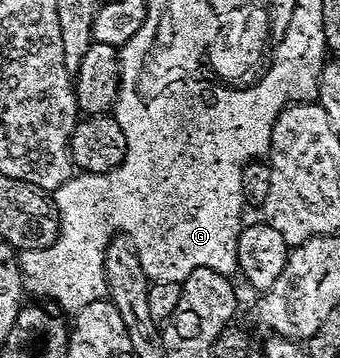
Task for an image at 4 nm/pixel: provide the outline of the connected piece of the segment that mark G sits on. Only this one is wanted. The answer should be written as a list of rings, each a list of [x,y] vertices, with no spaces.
[[[288,19],[286,21],[284,37],[274,45],[275,54],[269,60],[269,62],[275,65],[275,68],[272,68],[268,63],[263,72],[264,76],[256,84],[249,85],[248,88],[237,88],[241,86],[211,86],[211,100],[195,100],[195,96],[191,96],[191,92],[187,92],[187,96],[179,96],[179,100],[157,100],[154,96],[150,98],[141,96],[138,100],[131,100],[131,92],[127,92],[127,88],[119,88],[119,98],[113,115],[115,120],[123,120],[123,124],[127,124],[125,158],[113,170],[98,174],[83,174],[78,177],[80,180],[78,178],[66,180],[60,188],[55,189],[53,199],[55,208],[59,212],[60,233],[58,238],[53,242],[53,246],[33,248],[24,251],[19,257],[19,270],[23,273],[23,278],[30,295],[32,292],[35,296],[48,296],[53,303],[60,304],[60,306],[55,306],[58,306],[60,309],[71,308],[70,310],[78,310],[89,306],[89,302],[104,299],[107,292],[107,269],[105,265],[107,263],[109,245],[112,243],[110,240],[114,238],[115,232],[124,232],[124,237],[128,241],[139,240],[139,248],[134,252],[134,255],[137,257],[139,265],[143,267],[144,277],[150,278],[152,281],[177,280],[181,282],[189,273],[198,268],[212,268],[214,272],[220,272],[221,275],[230,277],[232,275],[231,271],[234,273],[238,269],[238,236],[241,225],[245,220],[242,216],[242,212],[245,211],[245,205],[243,202],[243,191],[241,190],[243,167],[266,157],[270,153],[273,122],[281,115],[287,105],[314,101],[318,94],[319,75],[316,72],[301,72],[300,32],[301,24],[292,24]]]

